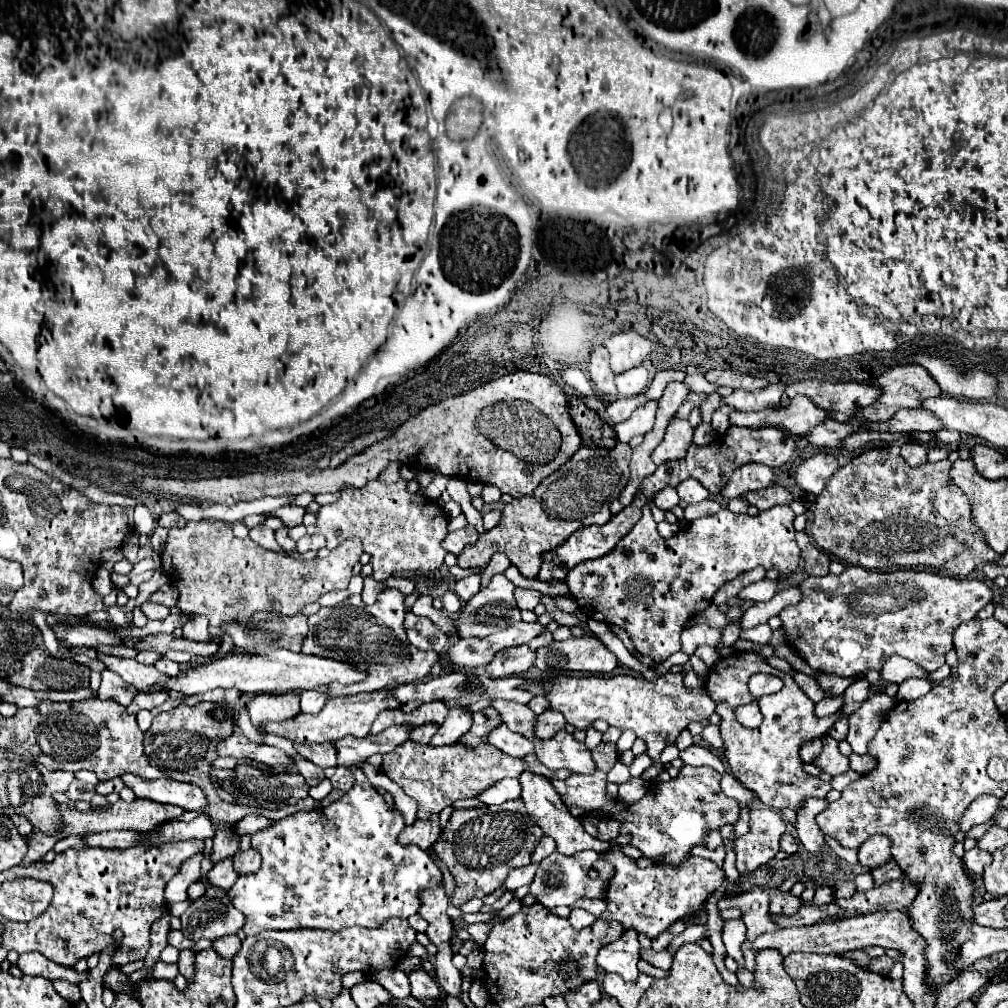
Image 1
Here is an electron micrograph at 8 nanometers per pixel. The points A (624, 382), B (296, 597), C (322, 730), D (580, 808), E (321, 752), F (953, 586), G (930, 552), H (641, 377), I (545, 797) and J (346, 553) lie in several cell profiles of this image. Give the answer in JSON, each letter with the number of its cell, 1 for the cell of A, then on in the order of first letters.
{"A":1,"B":2,"C":3,"D":4,"E":5,"F":6,"G":7,"H":1,"I":8,"J":2}

